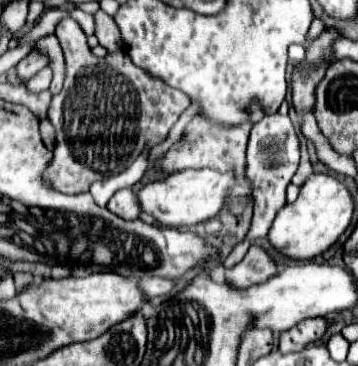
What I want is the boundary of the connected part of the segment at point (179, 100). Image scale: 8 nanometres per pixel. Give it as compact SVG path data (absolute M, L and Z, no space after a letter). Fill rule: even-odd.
M66 17L58 23L56 37L64 51L66 79L62 91L52 97L48 107L48 119L56 129L56 145L50 169L46 169L46 181L62 193L76 195L88 191L94 181L108 179L124 171L128 165L134 163L144 145L154 147L162 143L168 137L172 125L178 121L178 117L188 109L190 97L152 77L148 71L136 67L128 53L112 53L104 59L94 57L90 53L82 27L72 17Z

